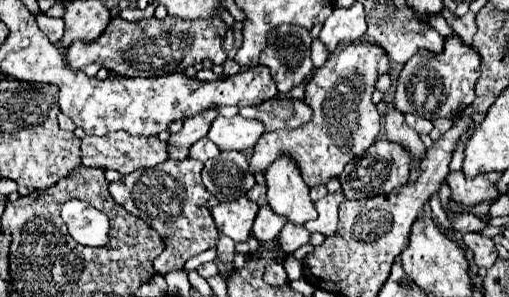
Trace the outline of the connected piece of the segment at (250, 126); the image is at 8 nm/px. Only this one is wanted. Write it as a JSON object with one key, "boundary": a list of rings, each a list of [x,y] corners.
{"boundary":[[[218,116],[208,132],[208,138],[220,148],[220,150],[252,150],[258,142],[258,138],[264,134],[264,124],[260,120],[250,120],[242,116],[224,118]]]}

